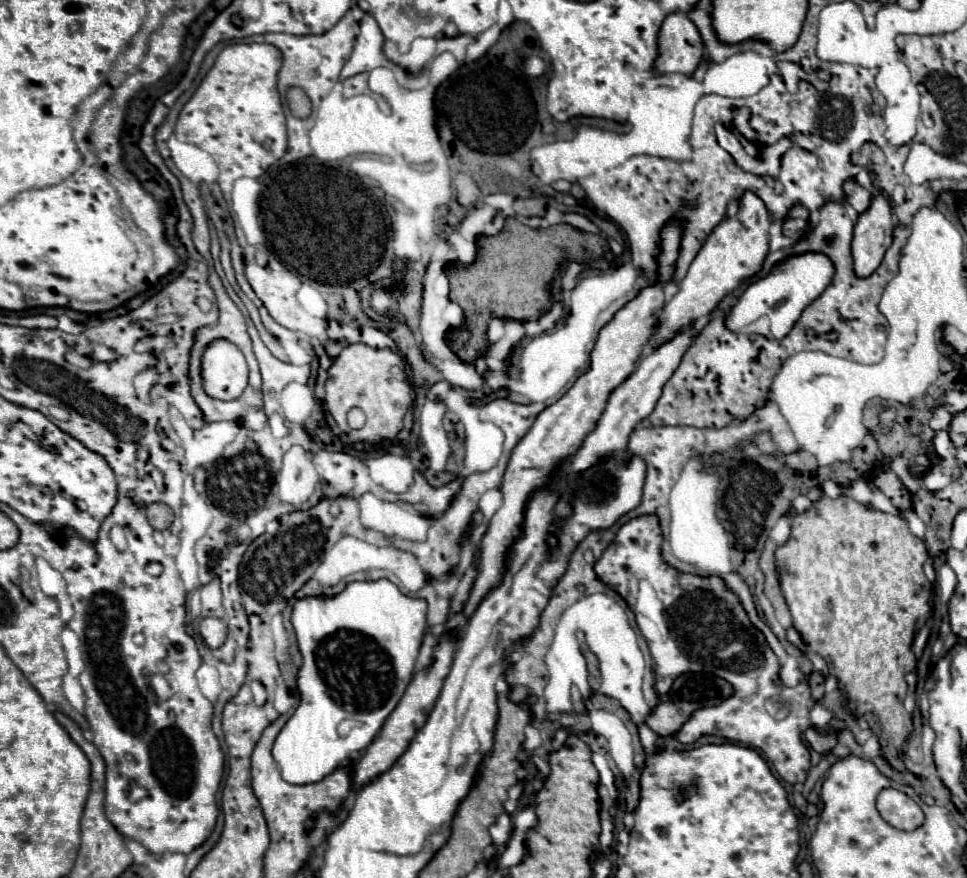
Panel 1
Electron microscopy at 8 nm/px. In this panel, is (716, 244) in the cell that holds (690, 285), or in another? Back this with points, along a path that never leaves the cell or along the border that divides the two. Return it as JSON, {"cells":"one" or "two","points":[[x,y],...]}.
{"cells":"one","points":[[701,261]]}

